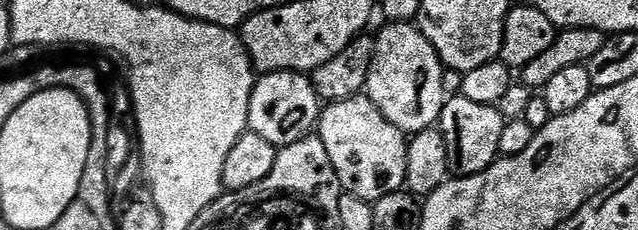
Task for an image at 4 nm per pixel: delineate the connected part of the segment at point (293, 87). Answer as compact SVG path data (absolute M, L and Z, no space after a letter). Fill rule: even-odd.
M268 71L256 82L251 100L249 101L248 128L254 134L265 137L275 148L293 145L293 141L301 141L301 137L312 134L313 128L318 124L321 110L319 94L306 74L298 71Z

